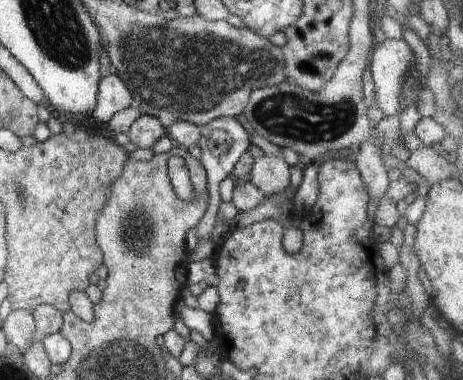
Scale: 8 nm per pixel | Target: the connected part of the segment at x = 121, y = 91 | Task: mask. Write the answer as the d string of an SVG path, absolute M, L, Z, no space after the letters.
M117 74L102 77L98 85L98 96L92 113L95 121L107 124L121 110L134 105L134 99L127 86Z

